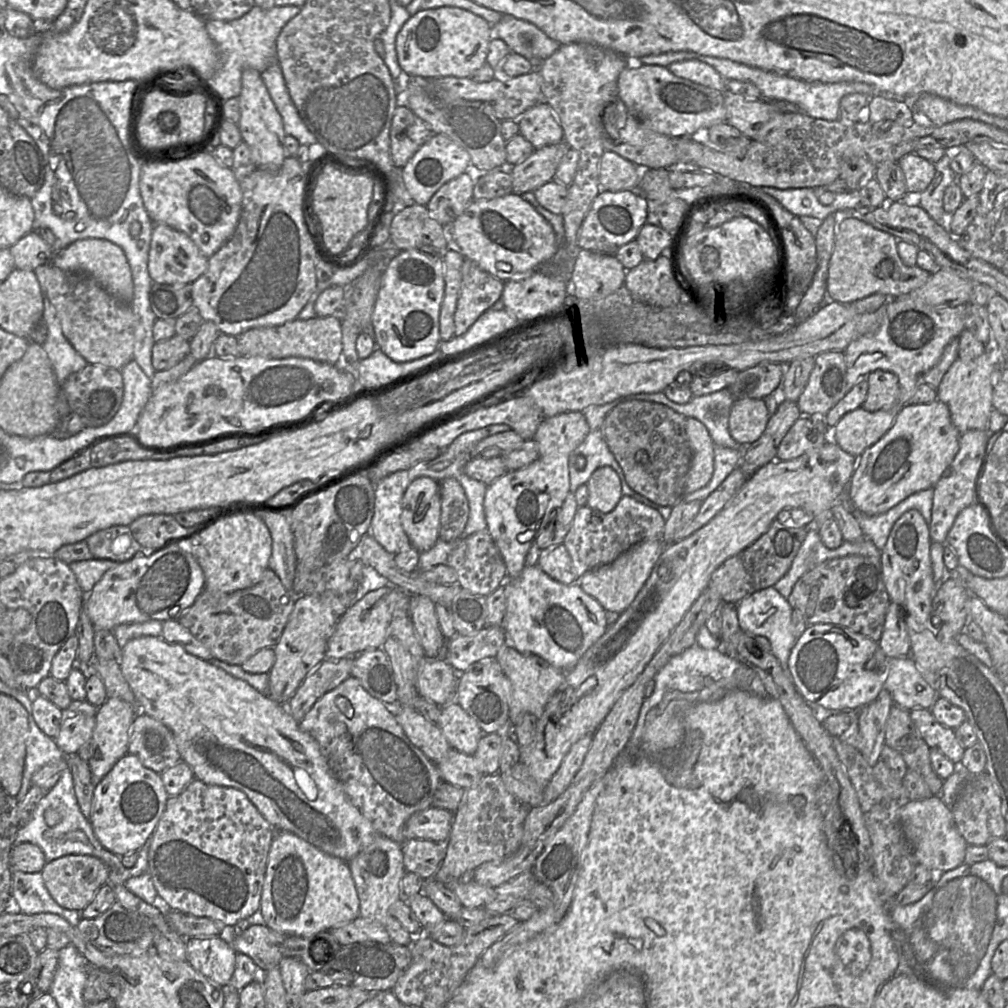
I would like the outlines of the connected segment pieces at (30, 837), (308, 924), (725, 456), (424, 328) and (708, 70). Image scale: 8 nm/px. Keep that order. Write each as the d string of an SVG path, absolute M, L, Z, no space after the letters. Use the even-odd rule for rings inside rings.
M68 767L63 771L54 787L37 803L28 822L19 828L14 841L14 846L25 842L39 846L44 853L47 862L70 854L89 855L100 859L108 868L108 883L112 886L124 884L127 879L140 876L147 872L148 868L149 839L145 845L137 851L137 861L131 868L124 867L121 858L104 848L98 841L89 820L80 810L74 791L72 773ZM48 808L57 810L60 815L58 823L54 826L47 825L45 821L45 811Z
M287 831L275 834L263 883L260 919L285 935L310 937L360 915L360 901L348 863Z
M714 445L714 470L711 480L703 488L683 496L681 500L685 502L706 500L739 465L741 459L742 450Z
M409 249L387 265L372 311L376 347L394 362L407 362L432 354L439 346L439 316L444 297L444 262L439 255Z
M684 60L670 64L668 69L675 75L694 83L718 90L726 90L726 80L712 66L699 60Z

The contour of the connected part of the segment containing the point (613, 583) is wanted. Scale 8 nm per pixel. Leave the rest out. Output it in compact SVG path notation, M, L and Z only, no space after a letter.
M648 539L639 542L623 552L613 562L598 566L584 573L579 578L578 584L603 609L621 614L632 603L648 579L664 548L665 544L662 539Z

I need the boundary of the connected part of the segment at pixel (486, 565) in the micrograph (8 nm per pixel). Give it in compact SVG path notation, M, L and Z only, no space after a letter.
M487 529L462 539L460 544L449 554L446 565L456 571L458 585L474 595L486 597L508 579L504 561Z

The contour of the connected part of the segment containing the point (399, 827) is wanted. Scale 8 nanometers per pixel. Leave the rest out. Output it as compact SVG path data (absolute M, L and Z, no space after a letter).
M350 676L338 687L324 694L299 725L302 731L317 741L344 793L371 822L376 832L399 844L404 843L406 822L414 813L432 807L435 792L443 779L437 764L408 739L396 720L395 710L371 696L357 678Z

